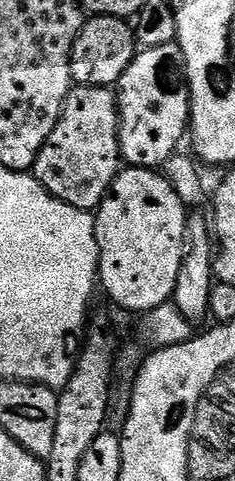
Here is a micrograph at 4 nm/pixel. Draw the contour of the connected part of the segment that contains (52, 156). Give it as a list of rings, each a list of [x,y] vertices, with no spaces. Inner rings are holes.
[[[85,84],[68,91],[58,126],[46,138],[46,146],[38,154],[31,175],[54,198],[83,212],[92,212],[112,188],[122,171],[120,155],[120,105],[112,88]]]

